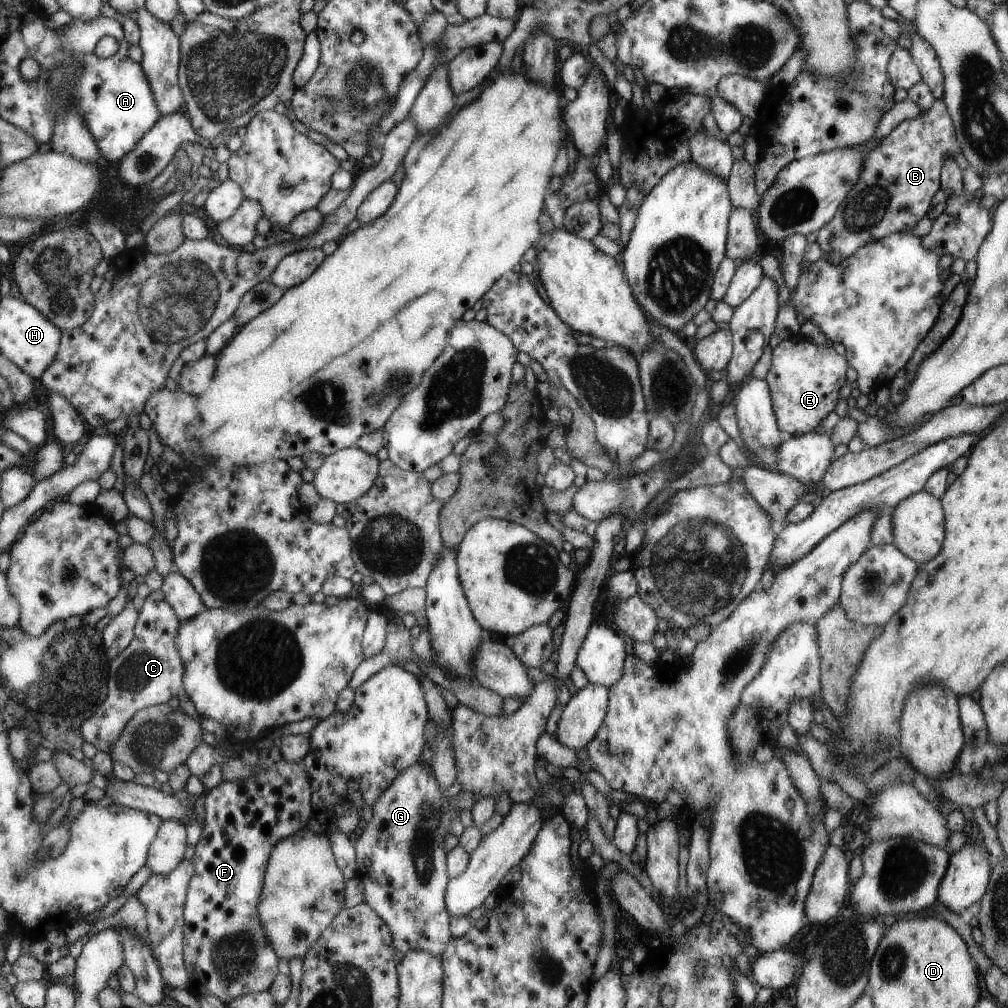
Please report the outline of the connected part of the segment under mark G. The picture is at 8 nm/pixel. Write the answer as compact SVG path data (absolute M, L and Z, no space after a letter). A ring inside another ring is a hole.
M418 760L412 767L404 770L393 782L390 788L378 798L378 801L371 807L372 818L370 822L366 824L366 828L362 830L359 840L354 842L354 847L357 853L357 864L359 870L357 876L363 885L364 902L366 902L371 908L379 912L379 916L388 924L391 928L391 934L394 936L394 944L401 949L428 951L429 954L440 956L447 949L447 943L451 941L453 933L451 931L451 917L447 911L446 906L446 891L451 876L449 871L446 870L446 848L444 848L444 838L446 834L449 834L450 824L456 820L459 816L460 808L451 807L450 802L452 798L446 798L444 796L445 789L440 787L439 779L436 779L434 772L428 765L424 765L422 761Z

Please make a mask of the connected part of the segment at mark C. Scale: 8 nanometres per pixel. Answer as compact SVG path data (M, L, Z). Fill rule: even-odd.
M160 590L148 594L133 629L134 639L128 644L128 649L113 660L108 699L98 708L94 717L83 725L85 740L98 750L111 755L115 743L141 709L168 703L180 693L186 664L175 646L179 622L179 616Z

